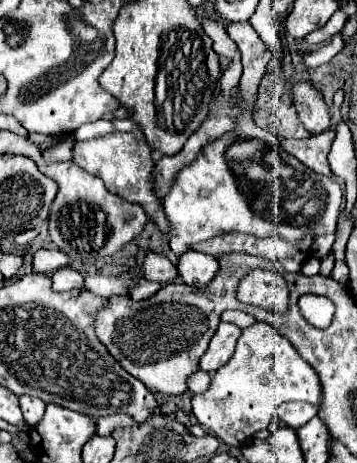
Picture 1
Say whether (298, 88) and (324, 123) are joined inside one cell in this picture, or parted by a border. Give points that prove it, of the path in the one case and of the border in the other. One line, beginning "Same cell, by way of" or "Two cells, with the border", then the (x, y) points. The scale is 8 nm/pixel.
Same cell, by way of (316, 112)

